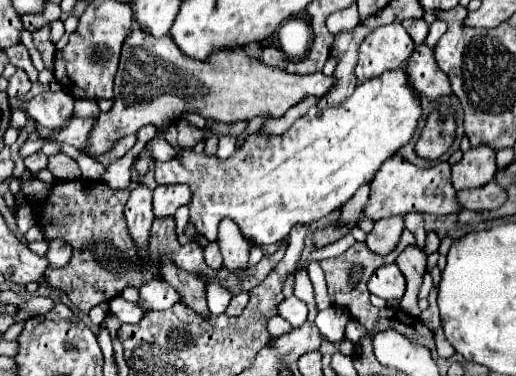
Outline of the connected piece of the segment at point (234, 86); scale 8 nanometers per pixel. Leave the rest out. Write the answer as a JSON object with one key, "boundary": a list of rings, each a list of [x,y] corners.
{"boundary":[[[132,16],[132,30],[122,46],[120,68],[114,80],[114,106],[98,116],[92,136],[88,136],[88,148],[82,148],[80,152],[88,158],[102,156],[114,148],[120,136],[136,134],[146,124],[166,128],[168,122],[182,112],[198,112],[200,116],[218,122],[252,120],[258,114],[278,118],[310,94],[318,98],[324,96],[334,82],[332,76],[324,76],[322,72],[300,76],[290,74],[284,68],[266,66],[260,60],[248,58],[242,48],[222,48],[208,58],[210,60],[206,62],[184,56],[170,34],[156,40],[154,36],[148,36]]]}

